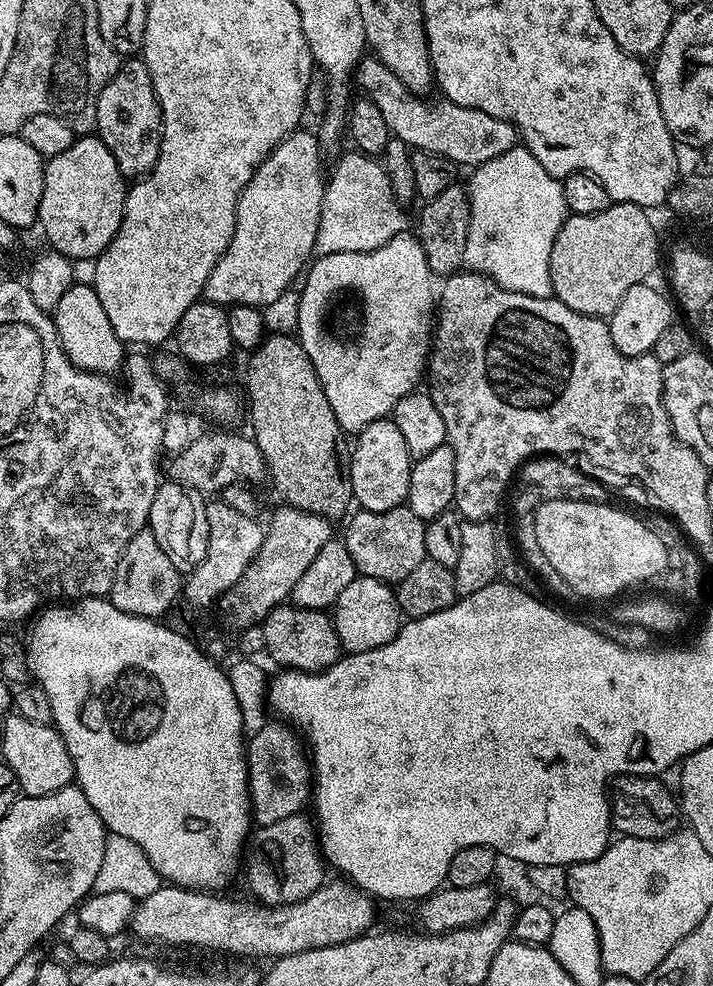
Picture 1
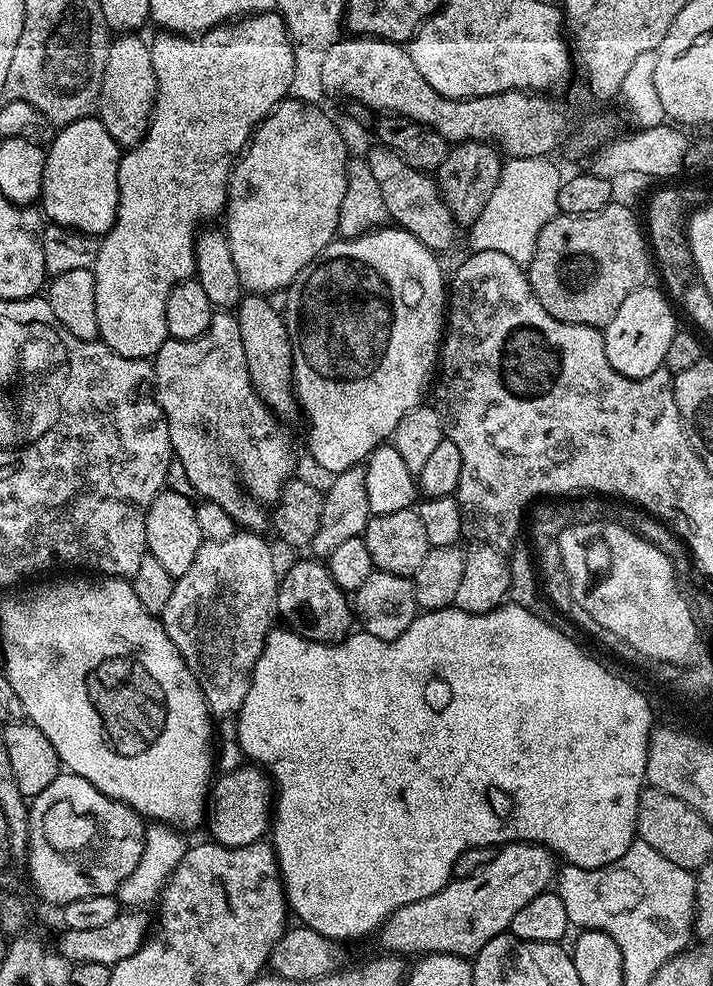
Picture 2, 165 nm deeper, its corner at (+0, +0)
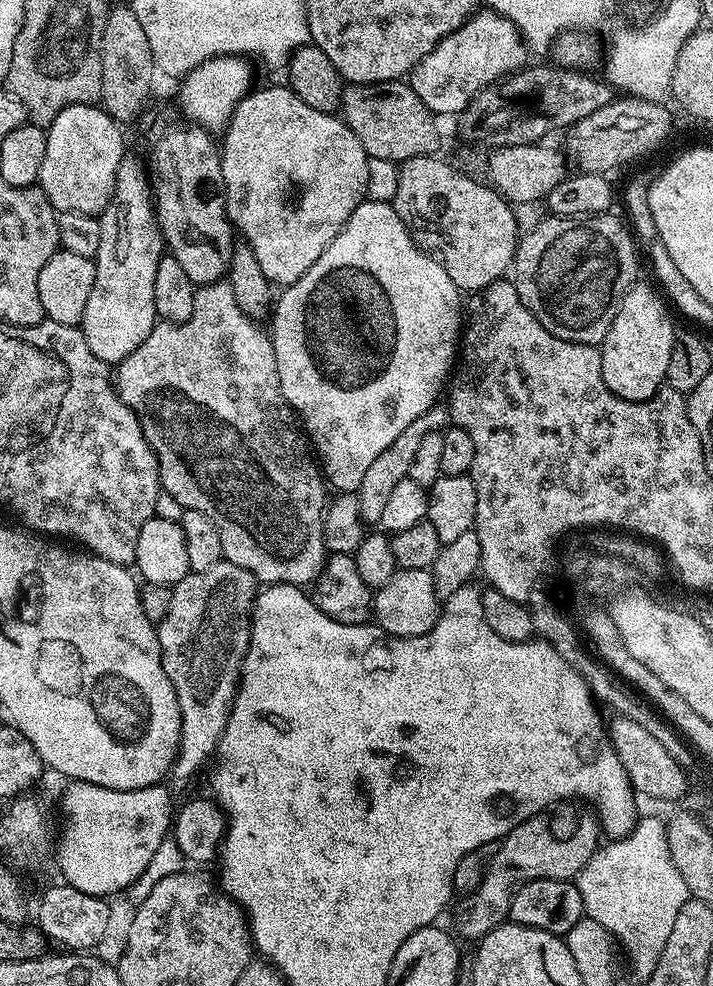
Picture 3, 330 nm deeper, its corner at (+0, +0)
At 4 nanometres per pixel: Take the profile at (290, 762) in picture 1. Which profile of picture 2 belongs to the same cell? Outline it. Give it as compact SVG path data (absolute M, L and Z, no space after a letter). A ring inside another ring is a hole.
M245 766L223 773L211 785L210 799L206 804L206 829L217 844L226 848L241 848L264 840L269 835L273 815L274 784L259 766Z

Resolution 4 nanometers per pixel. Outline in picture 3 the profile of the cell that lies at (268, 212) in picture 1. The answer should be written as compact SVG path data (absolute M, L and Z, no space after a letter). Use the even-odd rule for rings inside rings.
M288 86L258 88L249 91L248 95L240 99L234 114L228 120L228 127L222 132L220 161L224 179L224 197L226 198L228 218L232 222L233 229L239 235L241 232L244 235L241 236L243 243L247 244L250 250L254 250L254 258L258 262L258 266L262 266L262 274L266 274L266 278L271 280L273 285L287 286L298 282L298 278L302 278L302 274L306 274L306 270L310 270L310 266L314 266L314 262L318 262L318 258L322 258L322 250L326 250L326 246L330 246L330 242L334 242L334 238L340 233L342 226L346 226L350 214L354 214L357 206L366 199L370 158L366 154L366 150L362 150L362 142L358 142L358 138L354 138L354 130L350 130L339 115L314 110Z

